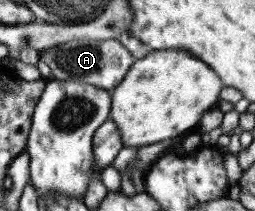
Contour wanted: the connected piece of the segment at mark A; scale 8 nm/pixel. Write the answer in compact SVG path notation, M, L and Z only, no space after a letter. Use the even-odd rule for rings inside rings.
M86 38L73 39L52 46L40 52L37 61L42 61L49 67L49 78L52 80L88 83L105 90L114 89L133 62L132 56L118 39L98 41Z

